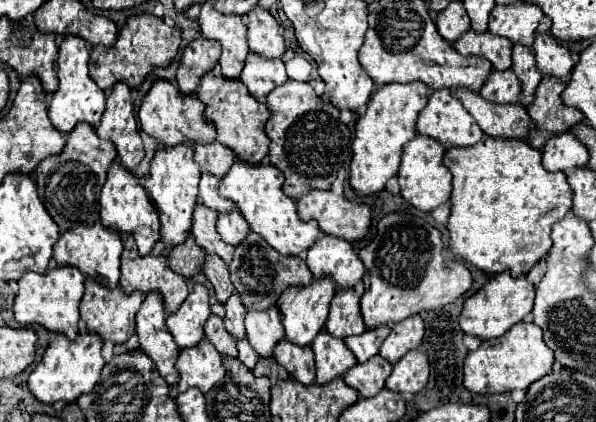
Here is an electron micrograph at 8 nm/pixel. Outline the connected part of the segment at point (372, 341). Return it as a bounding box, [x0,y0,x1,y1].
[345,326,391,364]

